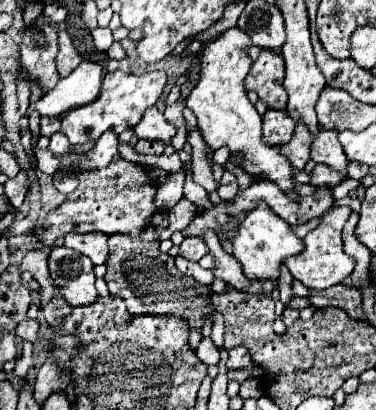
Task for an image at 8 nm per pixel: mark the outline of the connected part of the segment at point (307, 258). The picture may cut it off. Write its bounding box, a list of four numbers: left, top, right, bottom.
[284,206,356,290]

